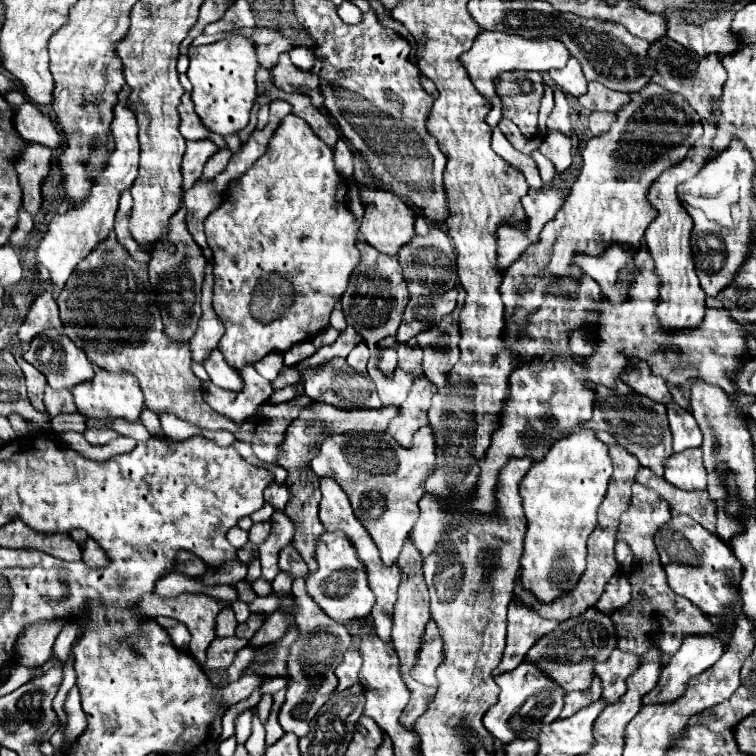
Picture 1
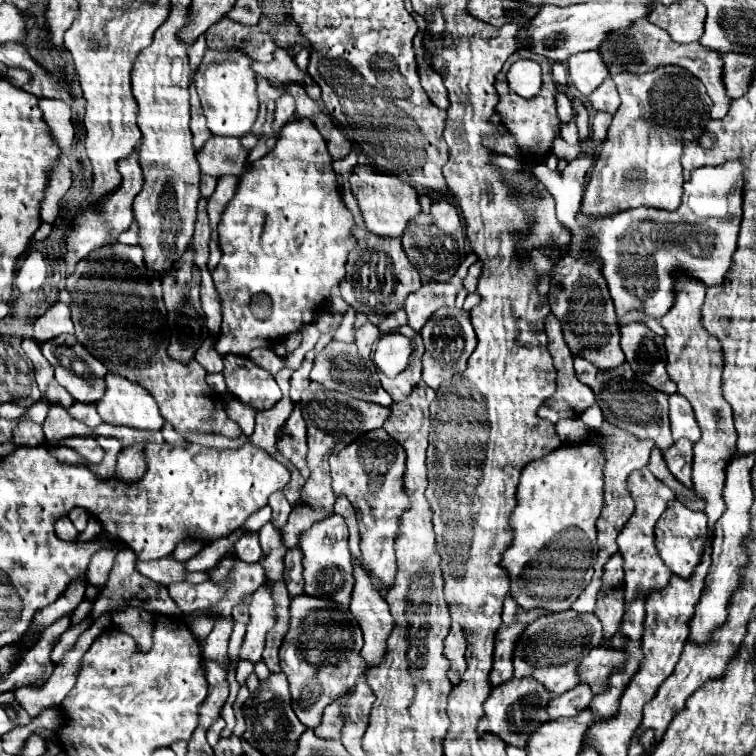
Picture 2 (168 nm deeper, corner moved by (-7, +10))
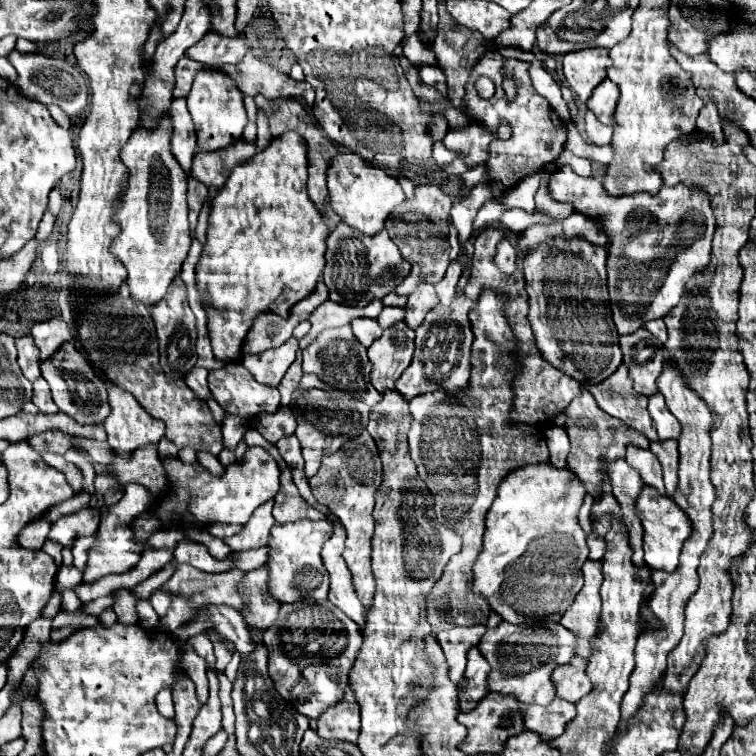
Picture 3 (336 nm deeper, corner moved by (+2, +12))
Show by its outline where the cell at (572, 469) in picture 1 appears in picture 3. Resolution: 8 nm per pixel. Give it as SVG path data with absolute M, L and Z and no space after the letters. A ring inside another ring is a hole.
M529 464L509 472L497 488L497 498L485 518L481 552L473 564L473 592L483 596L493 612L511 624L555 624L571 606L583 586L581 566L589 548L585 532L577 524L585 488L569 470L555 470L551 464Z

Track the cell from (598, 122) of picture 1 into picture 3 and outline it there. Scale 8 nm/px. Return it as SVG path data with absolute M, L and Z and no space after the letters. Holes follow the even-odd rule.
M587 112L585 114L585 132L587 132L589 142L593 142L597 146L609 144L611 142L611 136L613 136L613 128L599 124L599 120L595 118L593 112Z

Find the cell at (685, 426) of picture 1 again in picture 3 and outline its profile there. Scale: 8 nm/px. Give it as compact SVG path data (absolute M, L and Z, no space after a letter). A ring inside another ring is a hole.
M657 392L649 398L649 412L655 422L659 440L677 440L679 438L682 431L681 425L675 420L675 416L671 416L671 412L667 412L663 394Z

